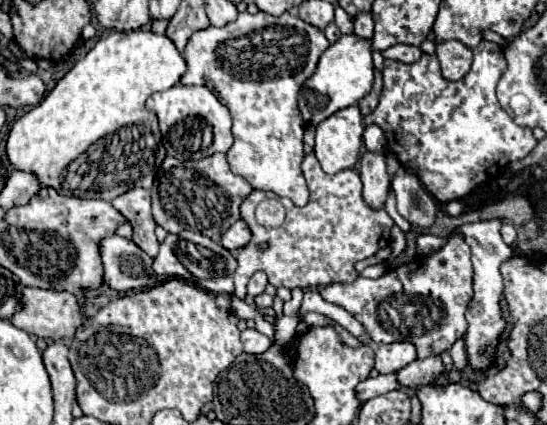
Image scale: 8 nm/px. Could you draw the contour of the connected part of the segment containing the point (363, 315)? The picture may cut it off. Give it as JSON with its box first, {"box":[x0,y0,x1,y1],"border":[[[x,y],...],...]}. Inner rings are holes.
{"box":[319,233,473,357],"border":[[[455,233],[447,239],[447,243],[425,257],[415,257],[411,263],[405,263],[389,273],[385,273],[379,279],[365,279],[359,277],[355,283],[333,283],[323,287],[319,293],[325,301],[335,303],[349,311],[363,327],[365,333],[373,339],[375,345],[387,345],[395,341],[409,341],[417,347],[417,357],[429,357],[439,355],[445,349],[451,349],[453,341],[461,337],[467,329],[465,321],[465,309],[473,297],[473,267],[471,267],[471,251],[469,245],[463,239],[463,233]]]}

